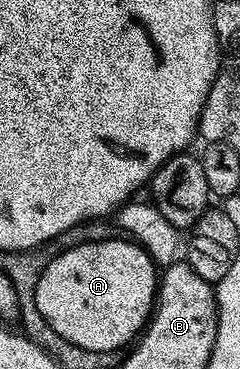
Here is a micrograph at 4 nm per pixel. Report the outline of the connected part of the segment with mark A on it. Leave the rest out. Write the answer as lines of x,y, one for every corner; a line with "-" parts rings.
129,239
92,241
76,245
74,249
65,249
59,256
53,257
51,263
47,263
37,284
37,313
75,348
86,349
89,353
109,353
112,349
124,350
146,328
158,292
158,266
153,264
140,245

